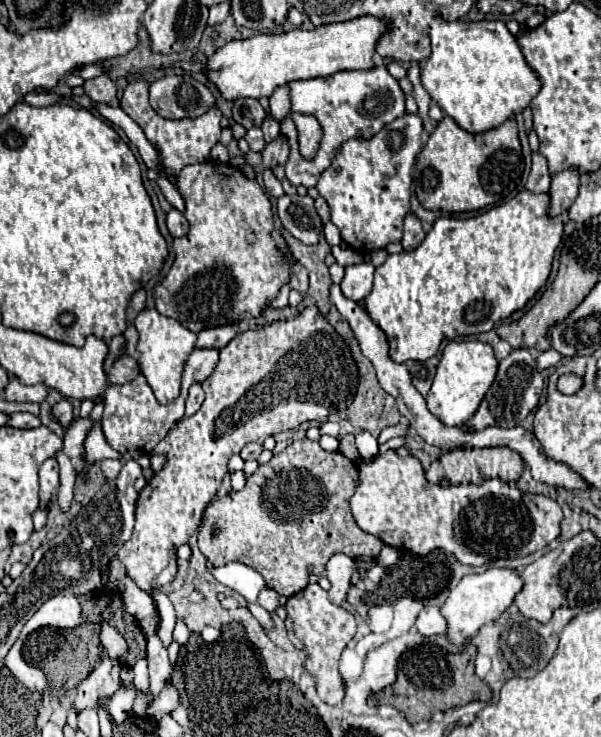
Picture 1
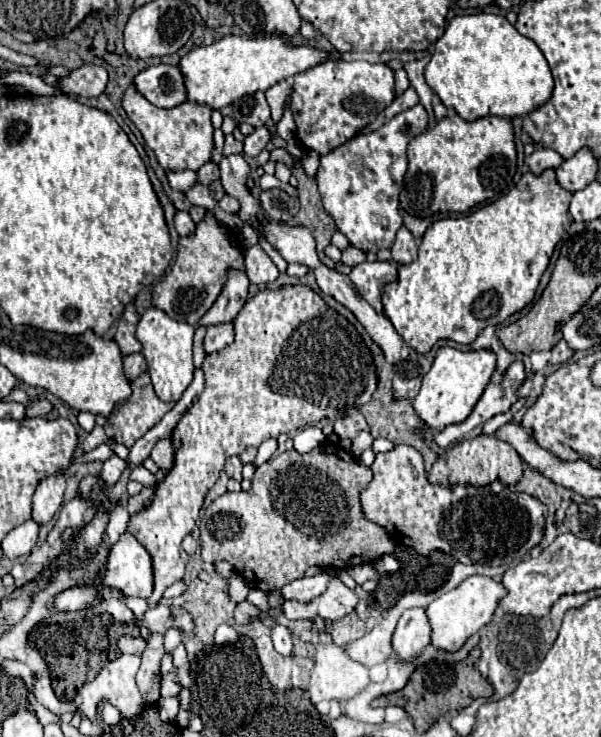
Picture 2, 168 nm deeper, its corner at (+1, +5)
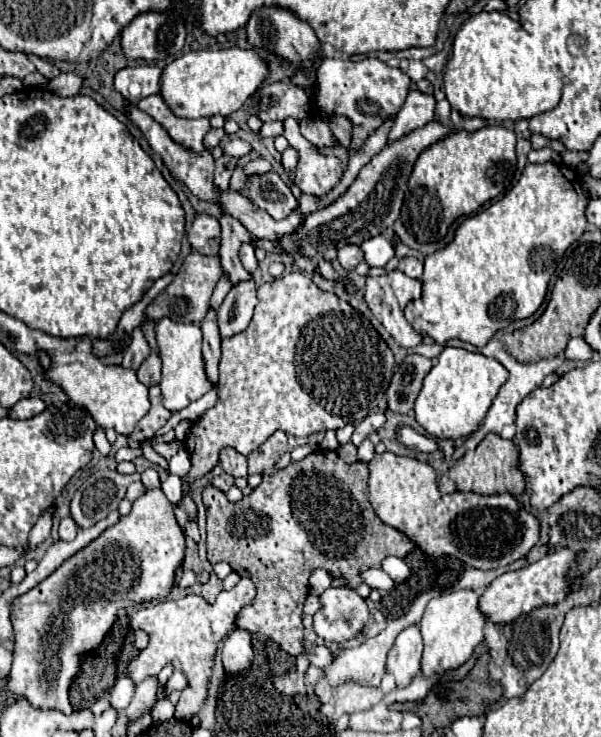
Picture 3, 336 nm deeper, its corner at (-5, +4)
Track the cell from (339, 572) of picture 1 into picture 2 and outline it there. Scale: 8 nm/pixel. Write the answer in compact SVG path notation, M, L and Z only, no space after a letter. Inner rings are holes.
M335 578L335 580L331 580L329 588L317 600L311 600L309 604L287 600L283 604L283 614L291 620L323 618L323 620L335 622L335 620L341 620L347 614L351 614L357 606L357 600L359 600L357 594Z

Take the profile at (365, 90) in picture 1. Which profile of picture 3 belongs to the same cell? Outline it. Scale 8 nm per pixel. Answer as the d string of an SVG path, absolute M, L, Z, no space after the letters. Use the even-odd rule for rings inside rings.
M325 59L317 69L317 91L311 101L311 113L325 113L329 117L343 115L353 123L353 149L359 149L363 141L391 115L395 115L409 93L411 79L401 71L393 69L379 59ZM367 99L367 101L361 101Z

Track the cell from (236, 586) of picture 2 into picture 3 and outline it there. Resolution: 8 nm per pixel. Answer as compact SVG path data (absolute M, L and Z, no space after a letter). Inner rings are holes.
M241 579L231 591L221 591L219 597L215 599L215 605L209 605L199 595L187 595L177 601L163 601L163 603L157 603L155 607L137 609L135 613L129 615L129 619L131 619L129 623L131 623L131 627L137 627L137 629L143 629L145 633L149 633L151 641L137 657L131 659L127 666L127 672L122 676L128 676L137 686L145 677L157 675L167 663L173 663L173 667L183 671L191 683L191 687L187 687L181 693L177 705L175 705L175 719L189 721L195 713L201 711L201 703L205 701L217 641L231 631L239 609L245 603L249 603L253 597L255 597L253 581Z

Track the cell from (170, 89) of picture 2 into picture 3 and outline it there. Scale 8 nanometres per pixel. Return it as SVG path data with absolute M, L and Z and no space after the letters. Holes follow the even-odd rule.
M157 65L127 67L115 75L115 89L131 105L135 105L143 97L161 93L161 75L163 75L163 69Z

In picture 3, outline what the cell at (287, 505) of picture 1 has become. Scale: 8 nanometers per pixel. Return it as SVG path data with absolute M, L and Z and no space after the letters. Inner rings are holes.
M315 451L273 475L263 475L261 485L237 503L231 503L215 487L203 491L209 509L209 563L225 561L257 587L255 599L239 611L237 627L263 635L297 657L303 651L301 615L313 569L321 567L331 575L343 575L355 589L361 583L359 569L381 567L385 557L405 557L413 549L403 533L379 521L367 499L367 481L365 463L349 465L337 451Z

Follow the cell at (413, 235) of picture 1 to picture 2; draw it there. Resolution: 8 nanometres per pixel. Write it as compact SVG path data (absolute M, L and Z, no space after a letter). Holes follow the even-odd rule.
M405 226L397 232L397 240L391 248L391 256L397 264L411 264L413 260L417 260L417 242Z

